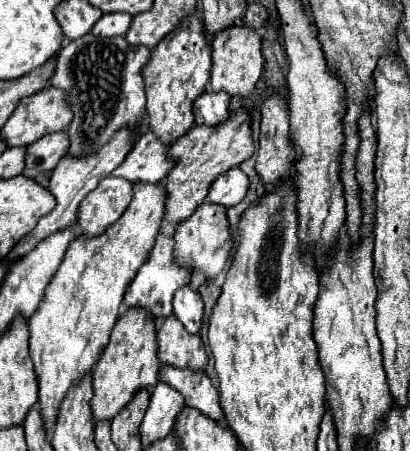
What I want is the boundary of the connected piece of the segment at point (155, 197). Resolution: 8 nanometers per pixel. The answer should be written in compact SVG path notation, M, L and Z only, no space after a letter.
M135 184L135 196L125 214L101 236L77 236L51 278L45 298L29 318L29 356L35 364L39 384L39 412L49 432L55 426L59 404L79 380L97 364L109 342L111 328L119 316L125 288L135 278L145 256L153 248L165 212L165 190L159 184Z

